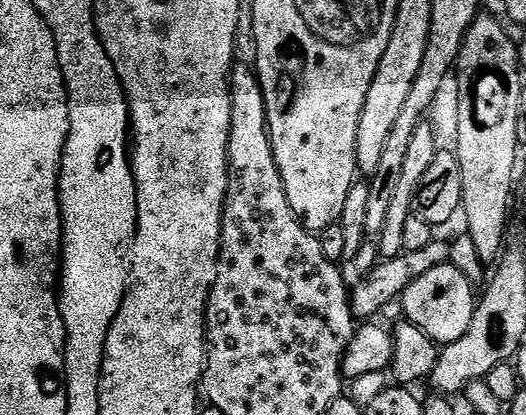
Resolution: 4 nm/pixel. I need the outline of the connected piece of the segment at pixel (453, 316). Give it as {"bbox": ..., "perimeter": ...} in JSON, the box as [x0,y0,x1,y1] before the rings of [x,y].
{"bbox":[402,262,478,346],"perimeter":[[[451,262],[438,266],[422,278],[418,278],[403,294],[402,305],[411,323],[416,324],[437,345],[443,346],[458,342],[466,330],[470,330],[470,320],[474,318],[474,310],[478,303],[477,293],[472,293],[473,281],[462,274]]]}

